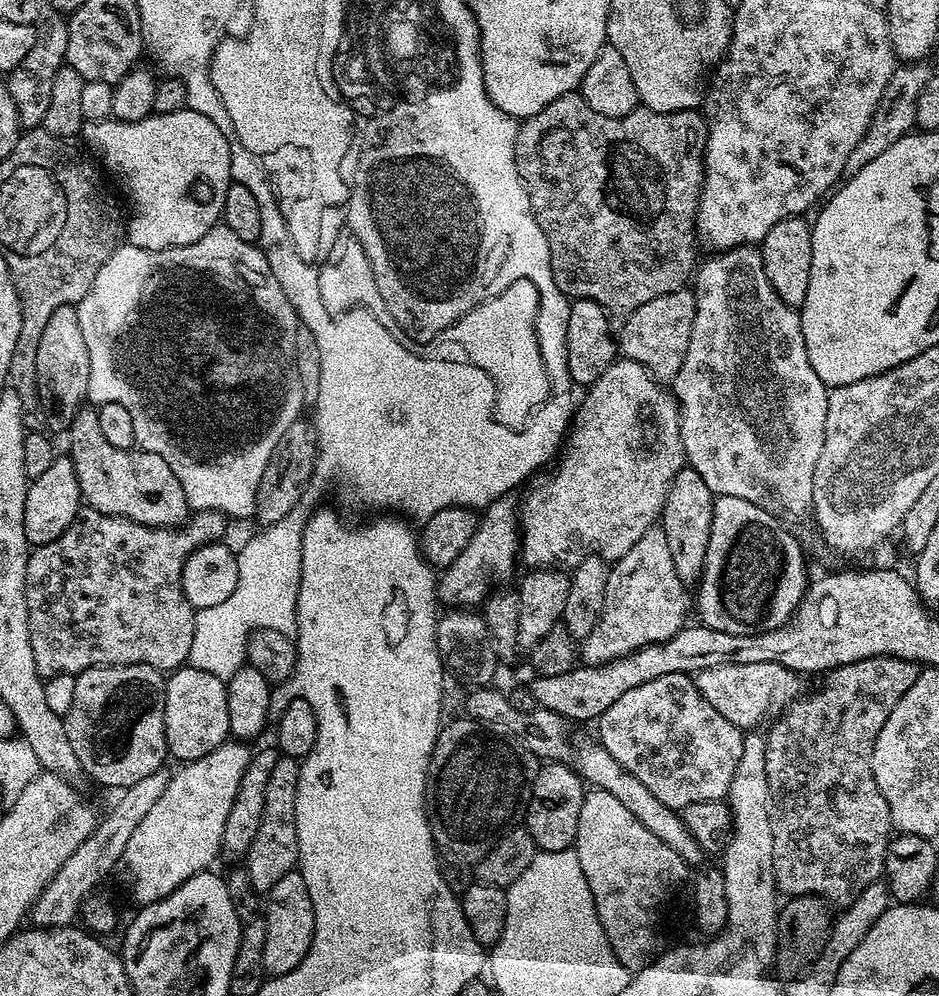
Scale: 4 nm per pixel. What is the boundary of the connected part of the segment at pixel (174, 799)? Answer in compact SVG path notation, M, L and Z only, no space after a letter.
M228 740L217 750L206 754L204 758L181 765L179 767L181 769L169 777L165 792L150 808L146 817L142 818L142 822L138 824L127 842L126 850L123 851L120 875L122 874L122 880L136 905L155 904L168 897L182 882L212 866L211 863L217 854L221 853L226 816L230 814L230 808L238 792L238 782L242 780L242 774L249 765L251 753L251 749L245 743Z

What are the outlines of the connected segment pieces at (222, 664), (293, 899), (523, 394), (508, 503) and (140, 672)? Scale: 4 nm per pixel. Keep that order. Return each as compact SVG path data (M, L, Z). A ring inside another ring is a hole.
M299 511L292 512L282 522L257 531L256 548L244 544L236 552L238 562L238 582L234 586L234 594L226 598L226 602L218 602L218 606L199 609L196 613L196 629L194 642L190 642L190 654L187 663L198 670L206 670L206 674L214 674L219 680L227 682L232 675L246 664L246 646L250 626L267 626L289 634L296 631L296 599L300 589L300 563L302 562L302 538L305 521L300 520Z
M299 870L282 874L278 882L266 893L268 916L263 917L266 926L266 950L262 954L265 973L269 977L290 974L306 958L310 942L314 938L314 902L310 902L310 890L306 890L306 878Z
M519 280L502 290L489 300L483 300L476 312L461 324L465 348L471 349L477 363L489 365L489 371L495 375L495 385L499 386L499 401L496 406L504 420L524 420L528 408L536 400L547 401L550 385L546 366L540 357L536 343L536 316L540 313L540 295L529 280Z
M511 495L501 496L499 500L494 500L490 505L479 513L474 538L466 542L466 550L458 554L458 558L450 567L443 569L438 576L438 600L441 605L446 605L449 609L472 610L483 605L493 591L492 580L508 580L512 576L512 571L518 565L520 554L520 521L518 519L517 501L512 501Z
M109 664L103 668L87 668L76 676L74 703L63 717L66 738L70 738L74 754L78 754L78 762L85 777L88 775L90 779L108 788L123 790L165 767L164 760L169 759L164 721L165 683L161 669L145 664Z

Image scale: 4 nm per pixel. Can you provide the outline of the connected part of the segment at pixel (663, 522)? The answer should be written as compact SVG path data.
M687 466L680 468L666 494L664 509L660 512L659 527L666 534L670 545L670 558L674 558L674 570L686 586L700 583L700 571L706 558L706 542L710 542L710 522L712 521L712 501L710 486L702 482L702 474Z

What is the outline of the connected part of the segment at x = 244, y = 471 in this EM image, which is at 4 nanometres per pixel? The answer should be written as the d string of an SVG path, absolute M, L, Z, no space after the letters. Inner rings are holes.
M222 222L202 234L198 242L181 248L146 250L124 242L114 250L114 254L110 254L110 258L106 258L106 262L102 262L98 278L94 278L90 290L75 305L75 309L78 322L82 325L82 338L86 338L86 350L90 350L88 400L96 406L118 402L118 406L126 406L126 410L130 410L137 445L145 452L158 454L158 458L164 459L166 466L174 470L174 478L182 482L182 490L193 509L216 511L228 518L237 516L240 520L247 516L248 519L255 517L258 482L262 482L266 462L270 462L270 454L274 454L274 446L278 446L282 434L286 434L294 421L301 419L303 412L300 411L306 408L302 382L298 382L298 370L294 362L298 331L296 311L283 293L278 279L270 272L270 262L264 248L242 242L242 238L238 238L238 234L234 234L234 230Z

